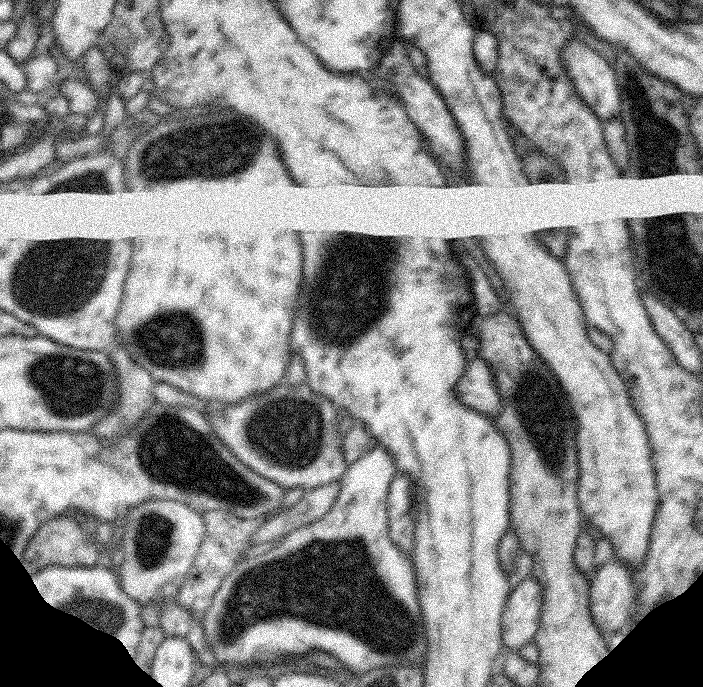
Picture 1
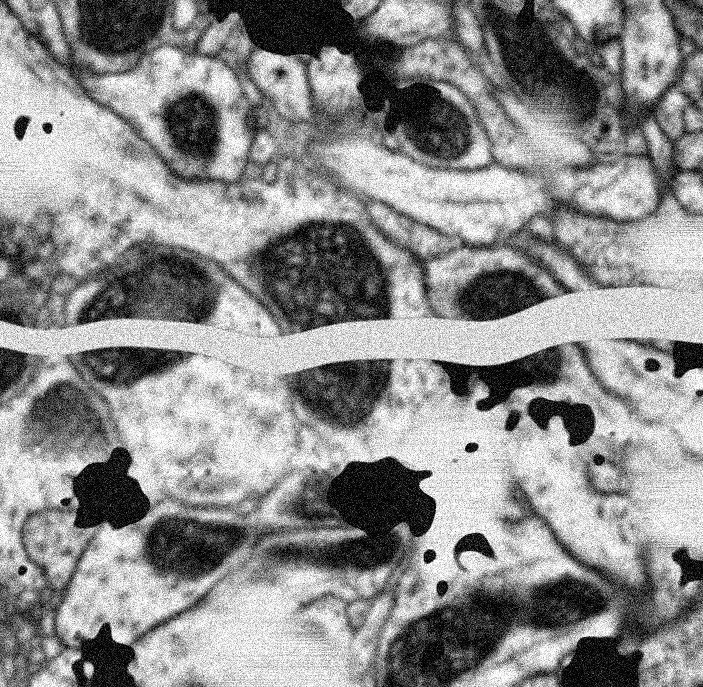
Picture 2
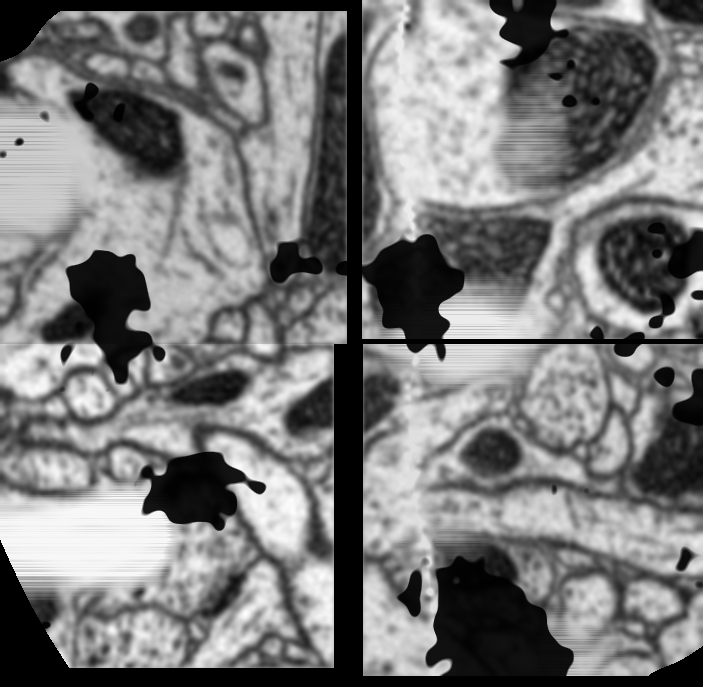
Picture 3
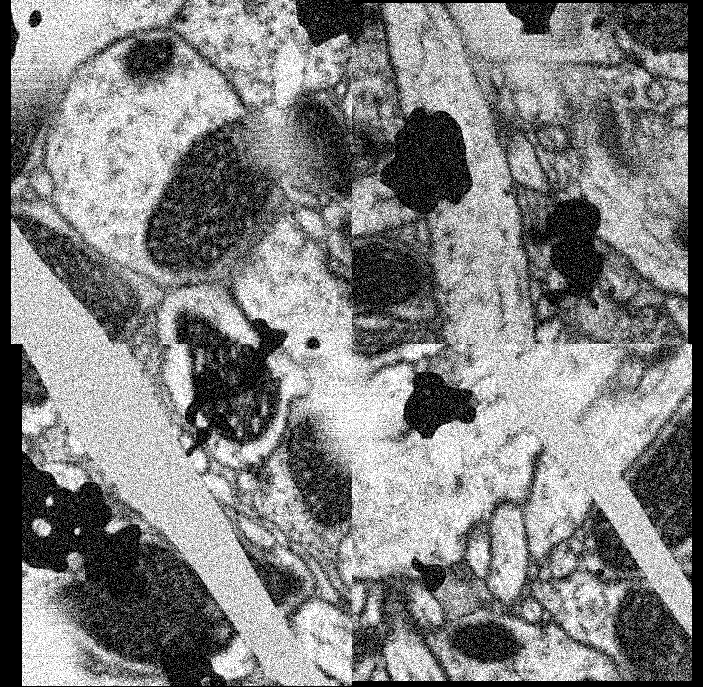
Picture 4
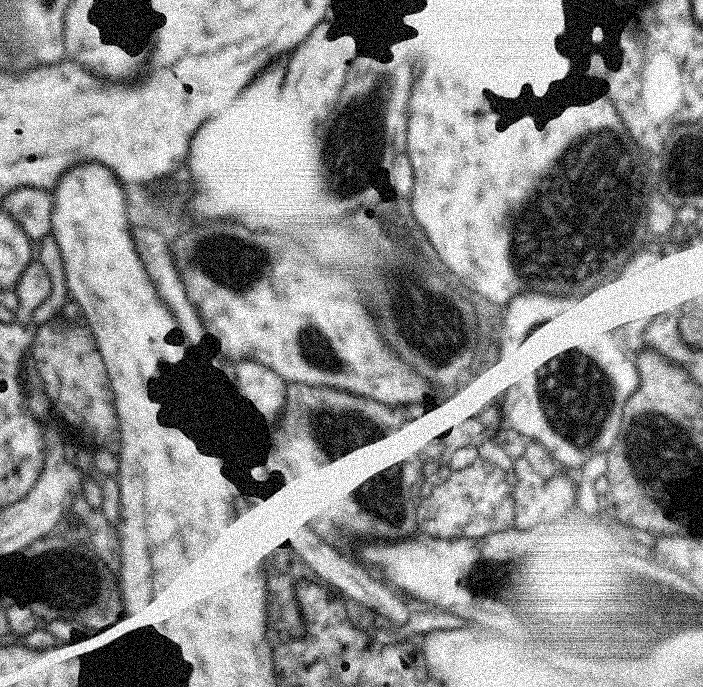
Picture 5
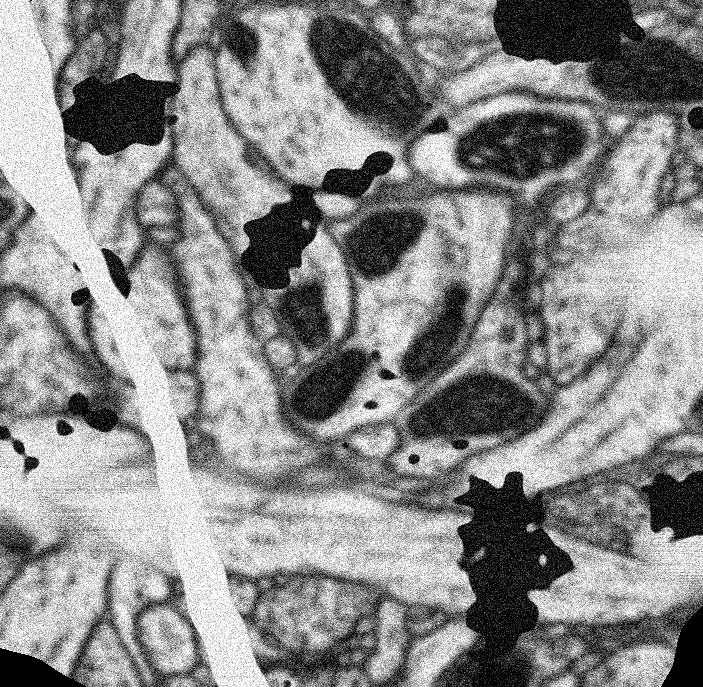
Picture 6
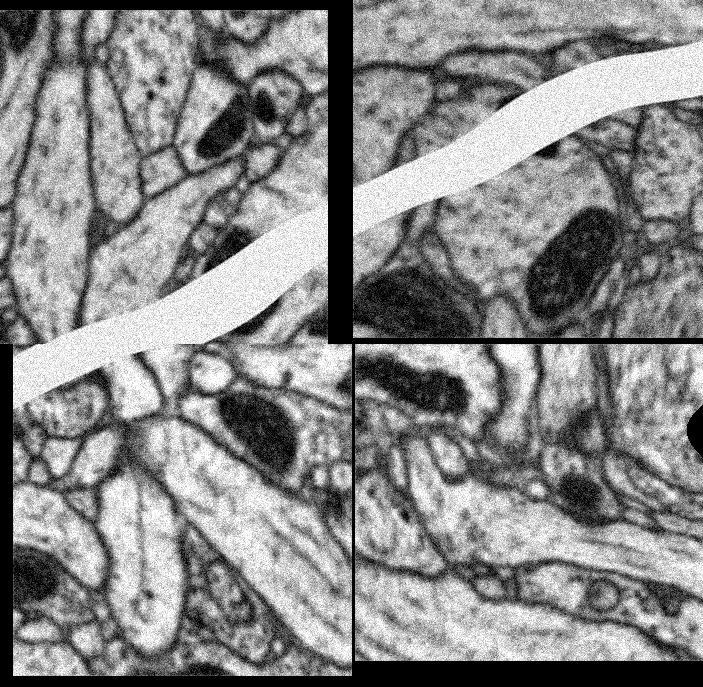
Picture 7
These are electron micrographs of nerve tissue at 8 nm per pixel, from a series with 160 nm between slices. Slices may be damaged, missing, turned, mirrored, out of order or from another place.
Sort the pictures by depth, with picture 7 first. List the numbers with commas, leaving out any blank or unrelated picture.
7, 6, 5, 4, 3, 2, 1

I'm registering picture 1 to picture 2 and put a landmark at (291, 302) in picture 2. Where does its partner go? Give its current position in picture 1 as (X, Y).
(309, 239)

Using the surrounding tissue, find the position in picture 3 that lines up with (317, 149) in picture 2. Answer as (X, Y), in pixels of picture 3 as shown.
(554, 352)

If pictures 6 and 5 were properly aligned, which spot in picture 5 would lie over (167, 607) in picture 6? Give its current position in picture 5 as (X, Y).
(23, 247)

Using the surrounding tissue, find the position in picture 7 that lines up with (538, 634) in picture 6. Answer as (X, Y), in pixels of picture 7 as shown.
(88, 602)

